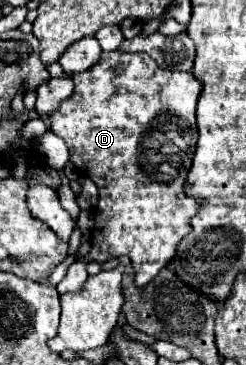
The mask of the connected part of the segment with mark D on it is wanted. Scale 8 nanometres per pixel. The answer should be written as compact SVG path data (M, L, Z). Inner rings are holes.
M104 51L94 67L74 73L72 79L74 93L54 115L50 115L50 131L66 141L70 161L84 161L82 171L98 185L100 201L94 211L96 225L92 229L92 247L86 257L70 265L66 277L56 285L56 289L60 295L82 291L88 279L86 265L90 261L104 263L112 257L130 257L134 267L134 285L142 289L174 259L182 237L192 231L192 215L196 215L202 205L184 191L192 155L196 151L196 101L202 91L202 83L192 73L160 69L146 53L122 51Z

